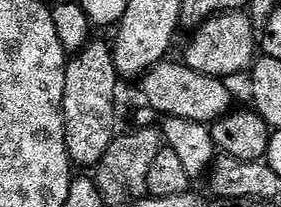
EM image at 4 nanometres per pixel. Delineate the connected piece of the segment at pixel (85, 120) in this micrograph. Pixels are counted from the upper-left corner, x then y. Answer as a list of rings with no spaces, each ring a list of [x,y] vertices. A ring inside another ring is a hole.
[[[99,38],[92,39],[82,50],[68,59],[65,70],[65,90],[63,91],[63,125],[65,126],[65,146],[72,165],[83,170],[94,169],[105,158],[112,140],[117,135],[115,129],[115,91],[121,81],[111,53],[111,44],[102,44]]]

